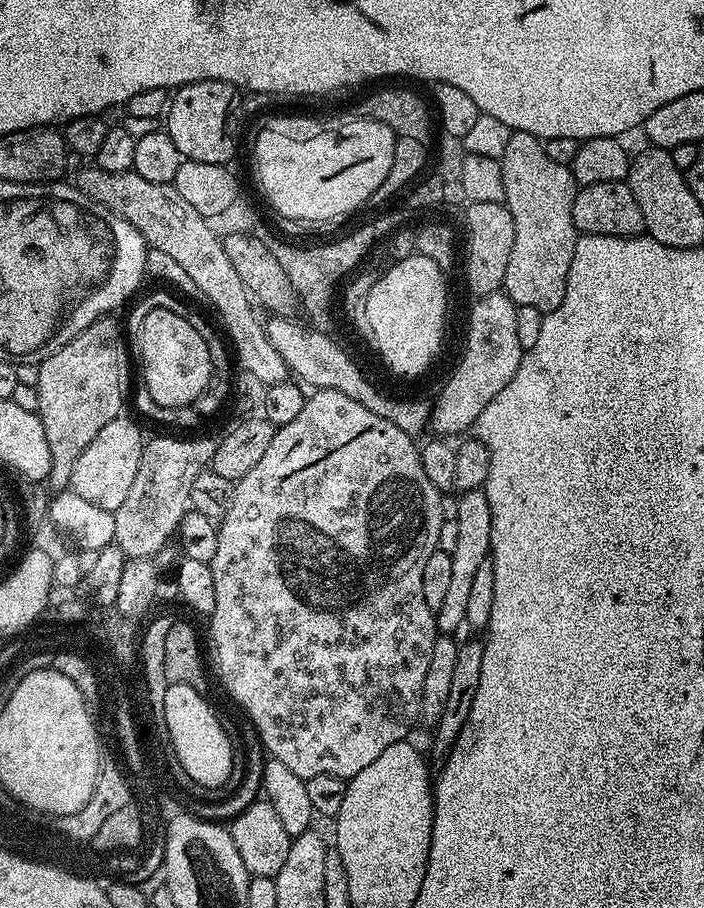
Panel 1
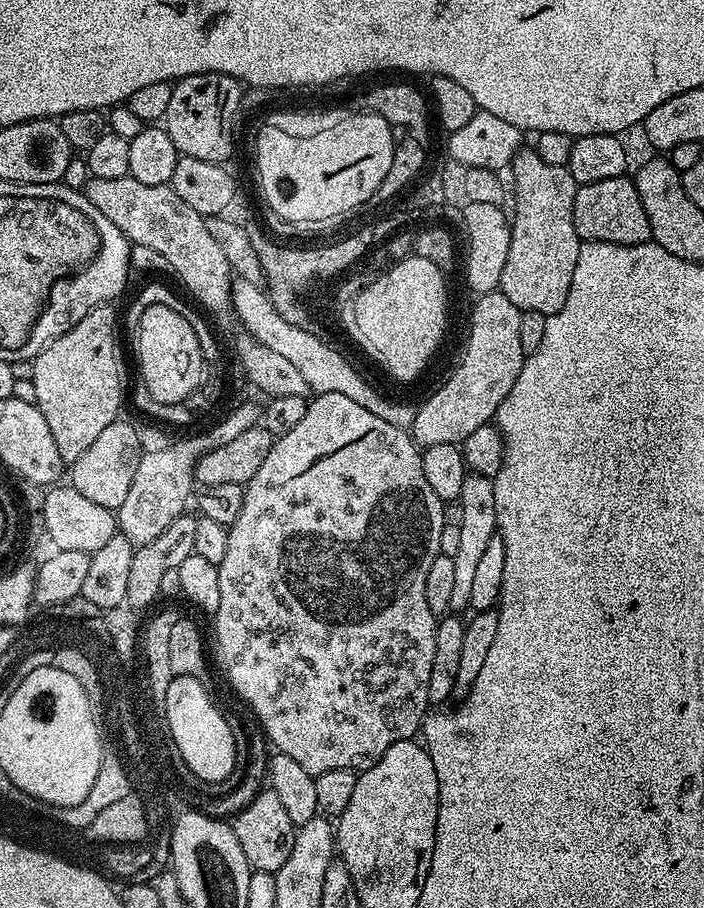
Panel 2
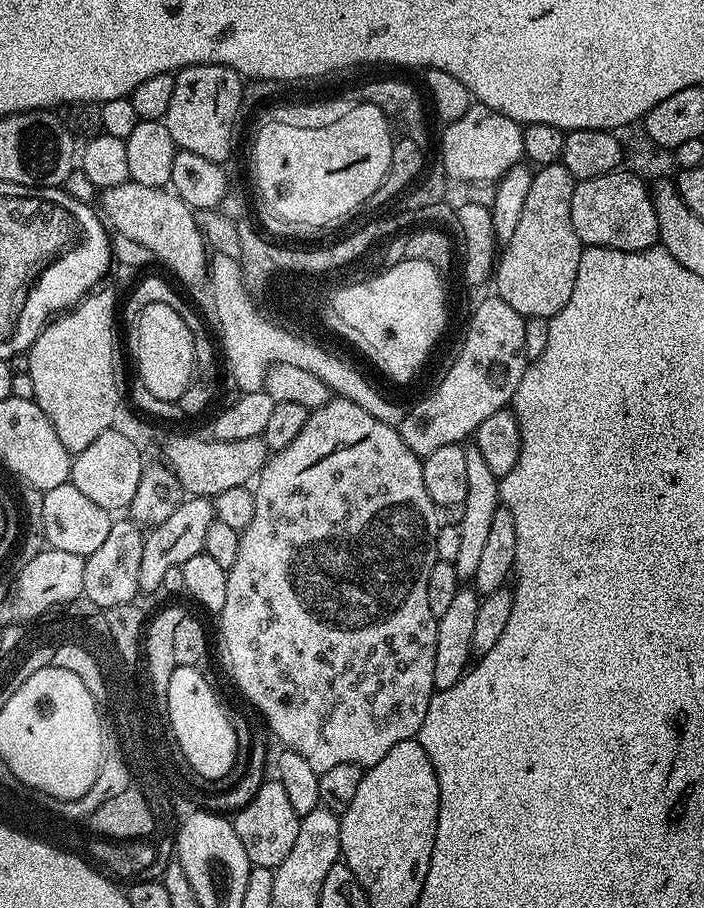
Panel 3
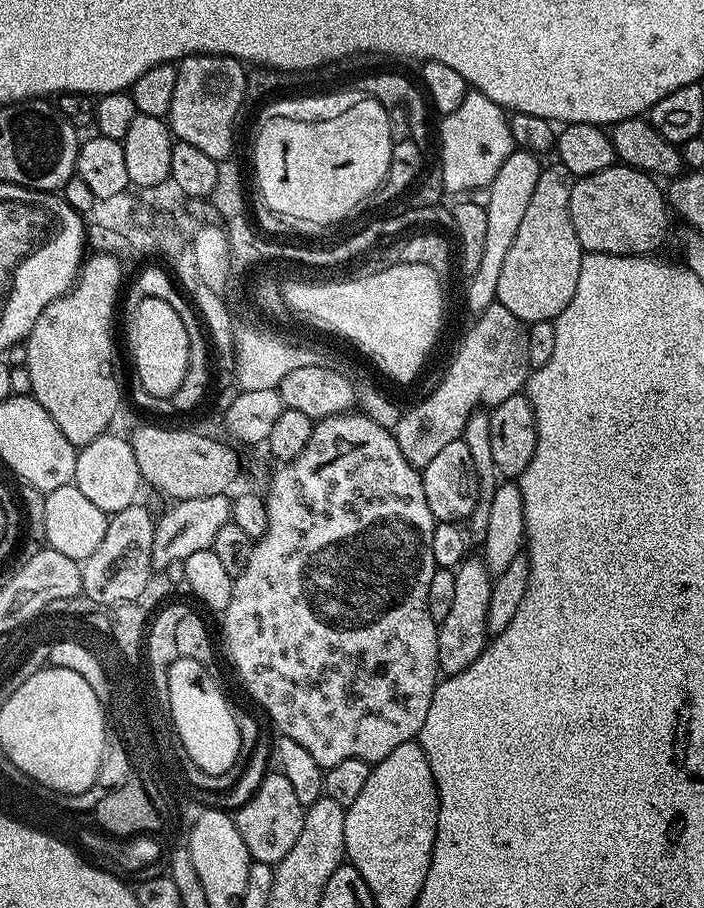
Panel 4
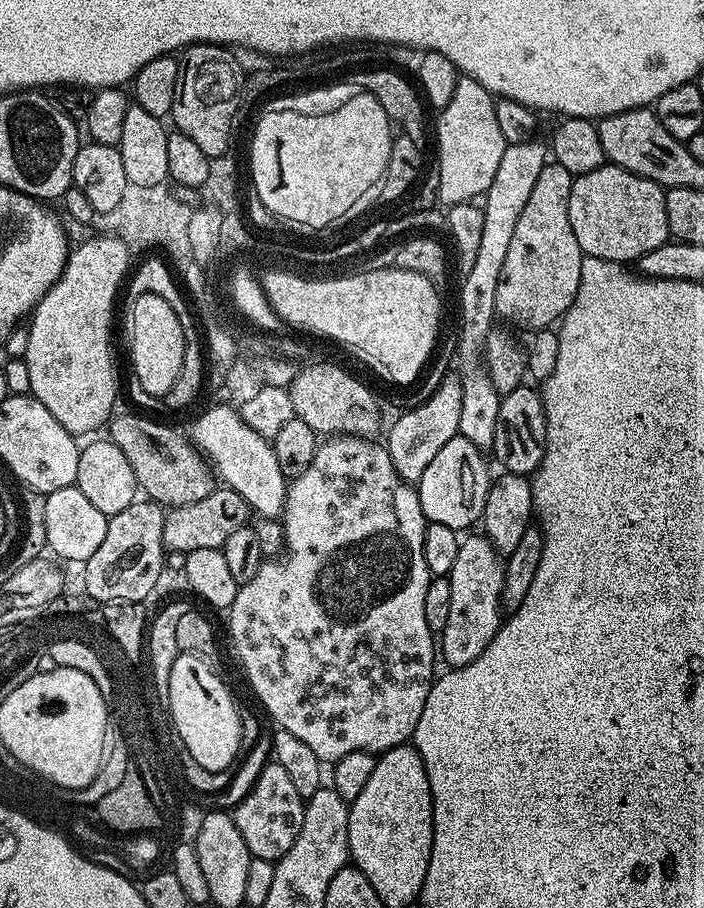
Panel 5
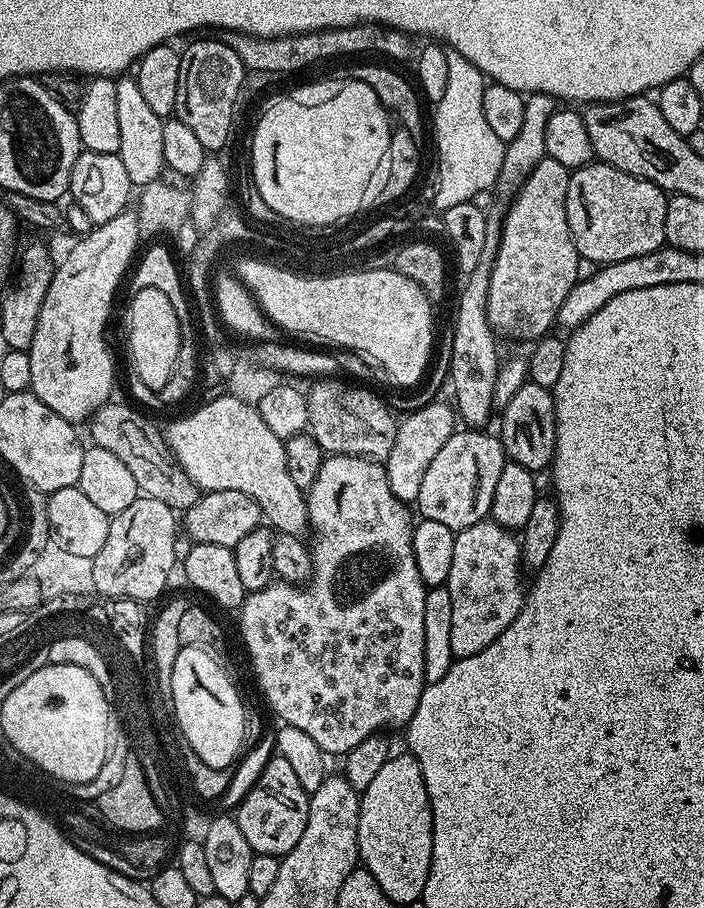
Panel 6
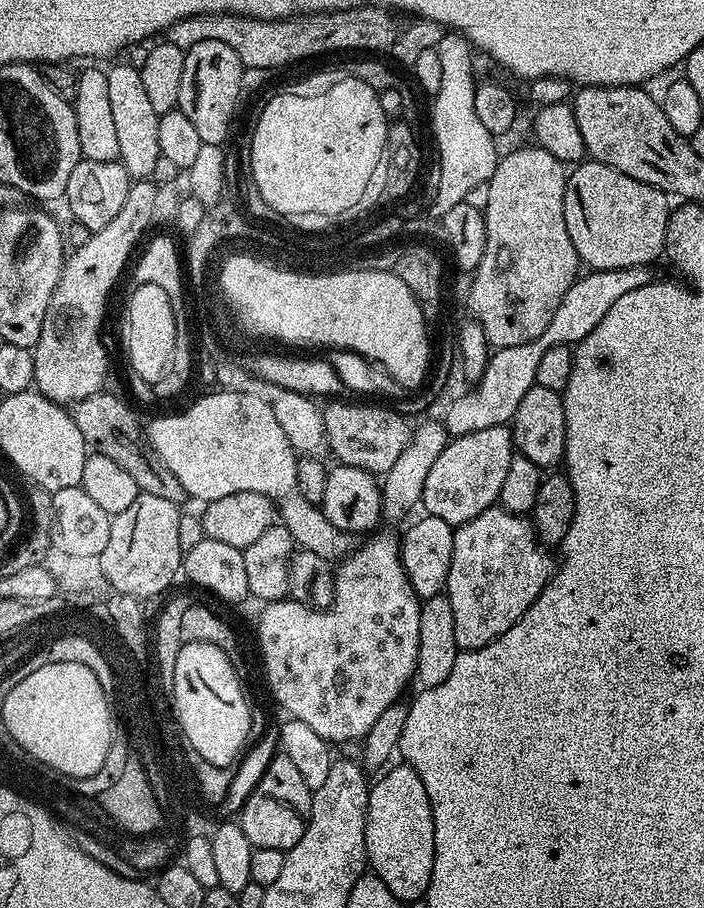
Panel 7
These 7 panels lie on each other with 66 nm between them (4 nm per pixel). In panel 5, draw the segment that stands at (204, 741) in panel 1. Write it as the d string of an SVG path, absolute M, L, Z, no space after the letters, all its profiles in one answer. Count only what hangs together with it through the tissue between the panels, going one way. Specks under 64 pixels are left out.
M181 652L170 670L169 698L174 726L191 757L206 770L227 772L237 763L240 748L240 712L224 680L200 654Z

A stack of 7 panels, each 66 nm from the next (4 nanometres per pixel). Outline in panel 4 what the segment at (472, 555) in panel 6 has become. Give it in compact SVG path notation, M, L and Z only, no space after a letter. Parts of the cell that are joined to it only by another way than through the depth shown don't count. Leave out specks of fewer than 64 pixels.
M465 559L459 568L455 569L454 599L446 618L439 621L436 629L438 638L438 666L445 677L466 670L478 659L489 639L488 607L490 606L490 590L493 577L485 566L483 559Z

